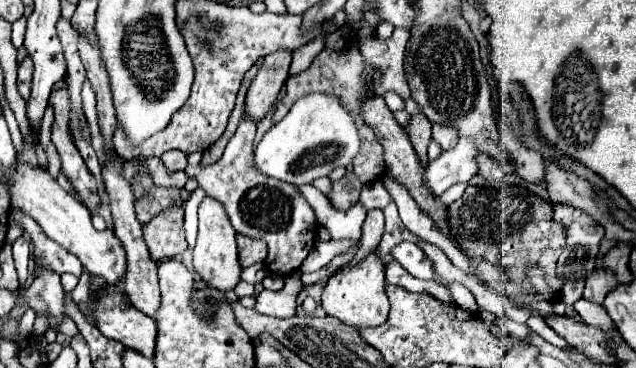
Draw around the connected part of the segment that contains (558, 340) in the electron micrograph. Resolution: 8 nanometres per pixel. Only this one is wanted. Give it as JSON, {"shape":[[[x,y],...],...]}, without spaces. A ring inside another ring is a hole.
{"shape":[[[531,316],[531,318],[527,320],[527,324],[531,326],[531,330],[533,330],[535,334],[543,336],[543,338],[545,338],[547,342],[551,342],[553,346],[557,346],[557,348],[561,348],[561,350],[563,350],[563,348],[571,348],[571,346],[569,346],[569,344],[567,344],[567,342],[541,318],[541,316]]]}

